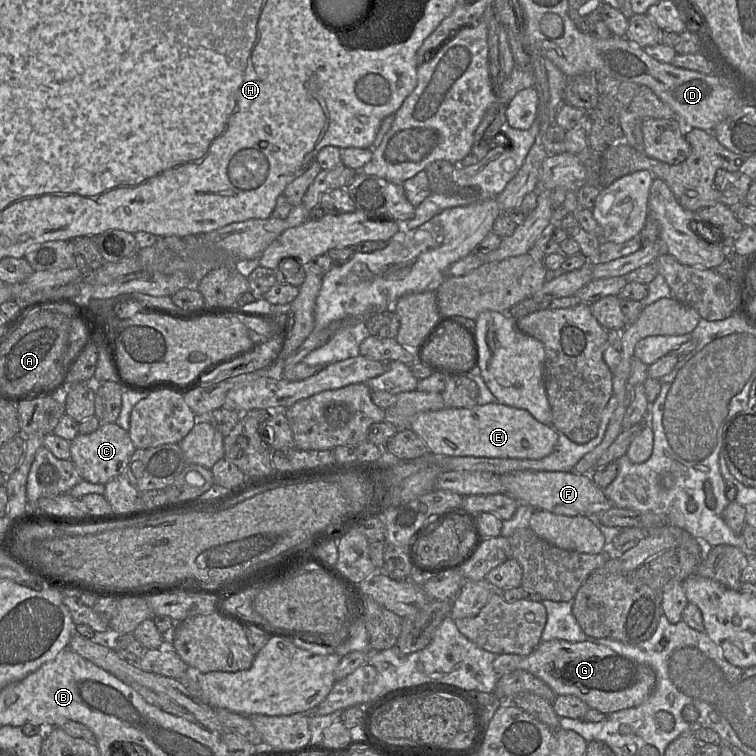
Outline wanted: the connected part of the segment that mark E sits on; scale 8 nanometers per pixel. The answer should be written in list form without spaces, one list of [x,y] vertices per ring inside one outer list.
[[[498,402],[469,408],[448,408],[417,414],[410,429],[434,455],[539,460],[557,444],[556,430],[538,422],[529,412]]]

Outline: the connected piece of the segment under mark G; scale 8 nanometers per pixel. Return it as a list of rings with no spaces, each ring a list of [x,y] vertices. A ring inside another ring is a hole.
[[[540,642],[529,655],[499,654],[493,661],[500,675],[525,670],[545,682],[556,695],[574,695],[606,715],[644,703],[656,685],[654,671],[645,664],[591,642]]]

